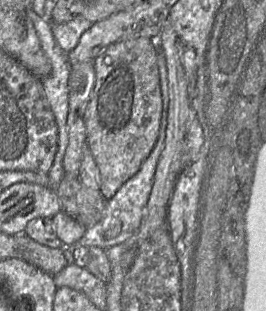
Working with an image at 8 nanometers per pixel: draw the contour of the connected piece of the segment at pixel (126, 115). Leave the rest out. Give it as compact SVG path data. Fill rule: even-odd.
M139 37L111 44L93 60L95 84L85 108L84 122L105 200L113 197L140 169L158 138L162 98L157 53L150 38Z

